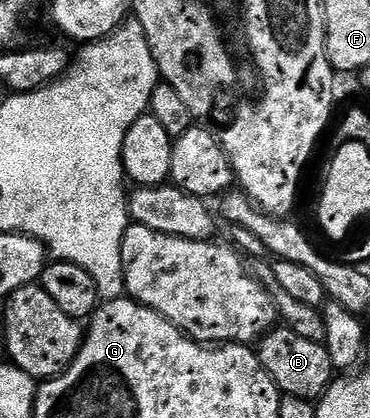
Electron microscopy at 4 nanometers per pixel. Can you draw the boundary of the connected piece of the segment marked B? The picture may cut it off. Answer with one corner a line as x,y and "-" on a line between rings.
284,324
262,333
256,343
255,353
271,380
275,380
282,395
290,394
310,400
320,399
335,377
332,358
324,342
306,340
305,337
291,332

